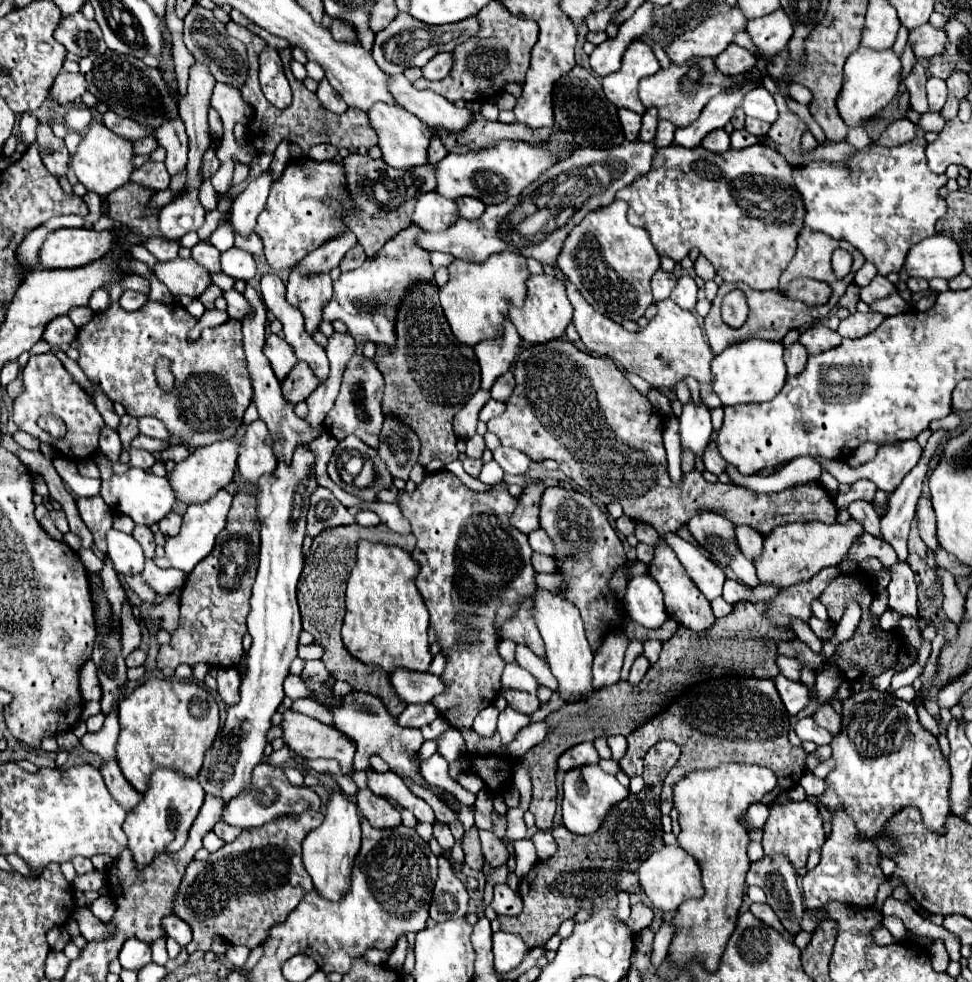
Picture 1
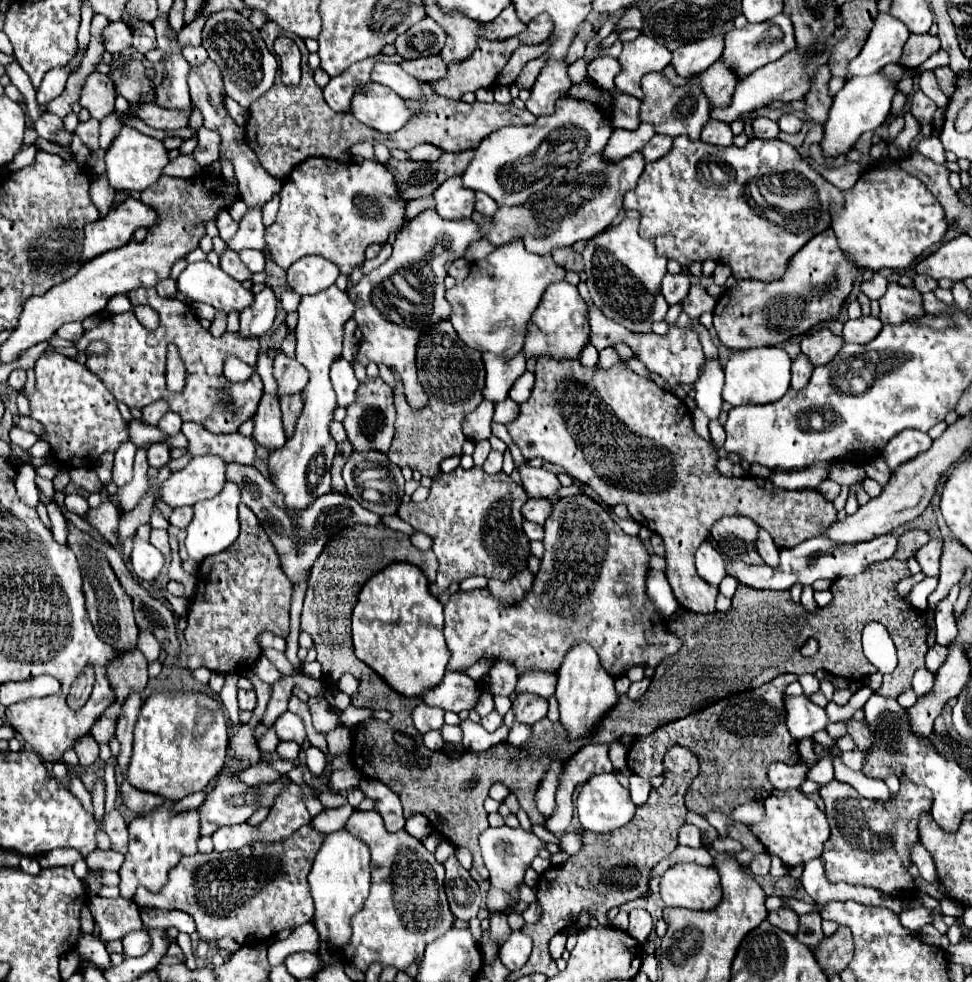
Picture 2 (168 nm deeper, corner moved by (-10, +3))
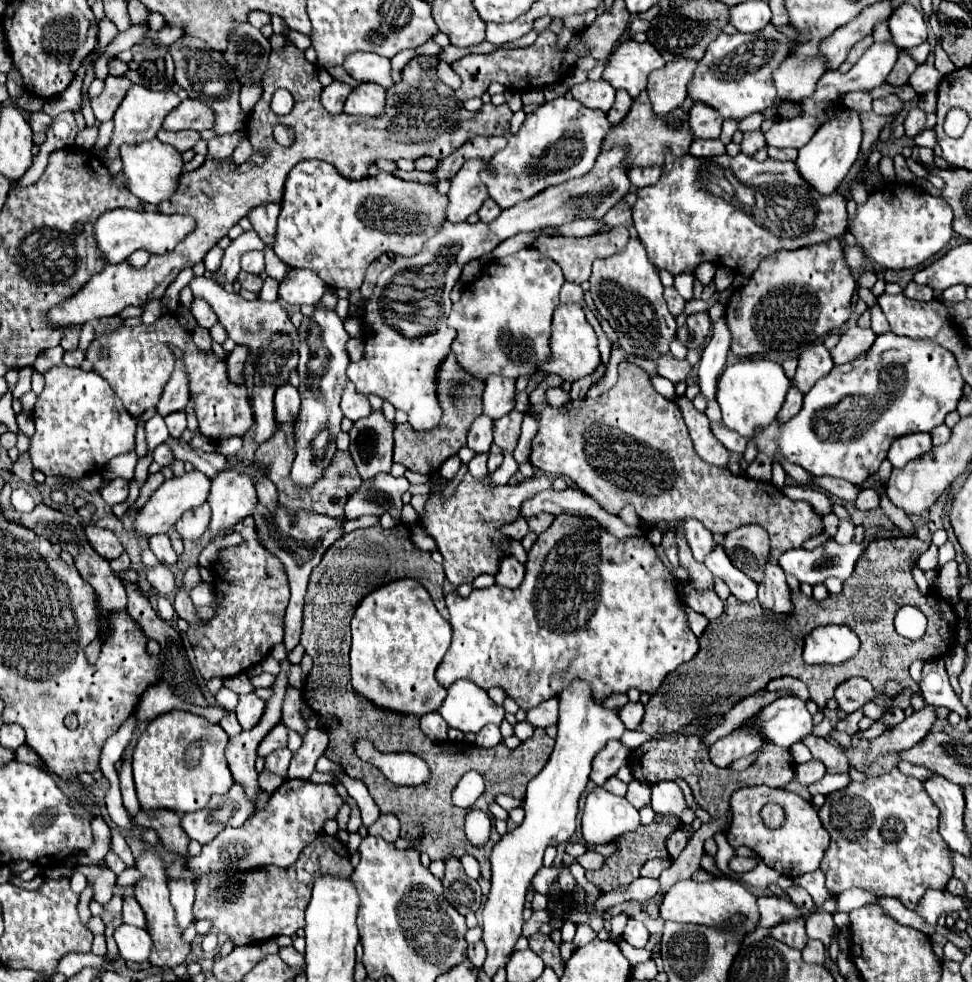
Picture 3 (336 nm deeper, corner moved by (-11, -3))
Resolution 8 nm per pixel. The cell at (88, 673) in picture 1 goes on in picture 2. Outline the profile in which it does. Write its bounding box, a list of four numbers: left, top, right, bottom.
[107,650,147,704]

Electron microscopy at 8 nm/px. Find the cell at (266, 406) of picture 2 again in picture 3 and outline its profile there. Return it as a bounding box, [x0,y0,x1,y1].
[190,276,298,444]

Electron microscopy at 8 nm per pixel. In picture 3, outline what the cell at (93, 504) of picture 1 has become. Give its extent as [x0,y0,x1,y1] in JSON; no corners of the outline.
[86,524,122,560]

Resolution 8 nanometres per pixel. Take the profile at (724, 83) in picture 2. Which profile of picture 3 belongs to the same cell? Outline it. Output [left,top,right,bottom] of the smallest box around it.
[690,102,724,138]

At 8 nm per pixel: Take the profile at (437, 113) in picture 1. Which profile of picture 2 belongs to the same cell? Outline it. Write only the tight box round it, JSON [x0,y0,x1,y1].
[371,62,423,100]

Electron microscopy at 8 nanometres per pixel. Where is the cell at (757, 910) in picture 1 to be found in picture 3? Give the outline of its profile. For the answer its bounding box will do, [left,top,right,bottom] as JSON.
[770,918,808,950]

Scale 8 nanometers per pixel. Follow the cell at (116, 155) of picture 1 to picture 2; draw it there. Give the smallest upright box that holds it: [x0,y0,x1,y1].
[105,126,169,192]

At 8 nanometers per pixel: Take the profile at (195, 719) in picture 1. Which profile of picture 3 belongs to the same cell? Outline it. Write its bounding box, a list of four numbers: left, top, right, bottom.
[134,710,232,814]

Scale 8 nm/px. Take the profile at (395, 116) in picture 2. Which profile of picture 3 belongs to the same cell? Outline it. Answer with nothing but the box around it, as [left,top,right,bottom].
[344,84,386,118]

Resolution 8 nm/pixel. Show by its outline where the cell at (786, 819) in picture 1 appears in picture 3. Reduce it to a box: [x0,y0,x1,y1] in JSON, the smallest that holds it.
[728,786,830,878]

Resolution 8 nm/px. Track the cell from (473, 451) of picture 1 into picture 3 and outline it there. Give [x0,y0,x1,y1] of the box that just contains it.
[468,454,488,478]

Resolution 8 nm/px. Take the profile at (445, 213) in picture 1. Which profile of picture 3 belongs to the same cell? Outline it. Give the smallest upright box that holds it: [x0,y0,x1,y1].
[446,160,488,222]

